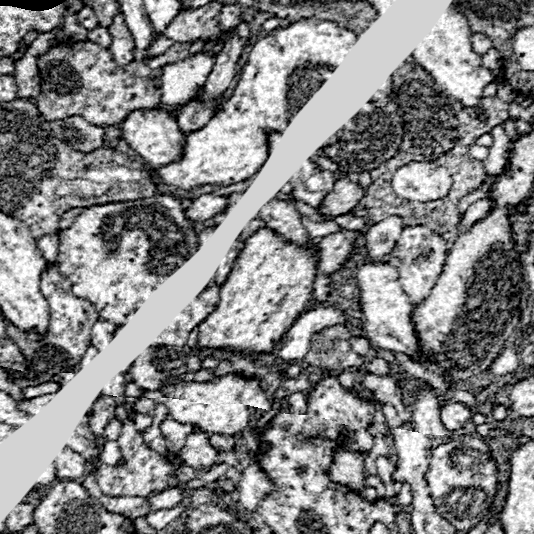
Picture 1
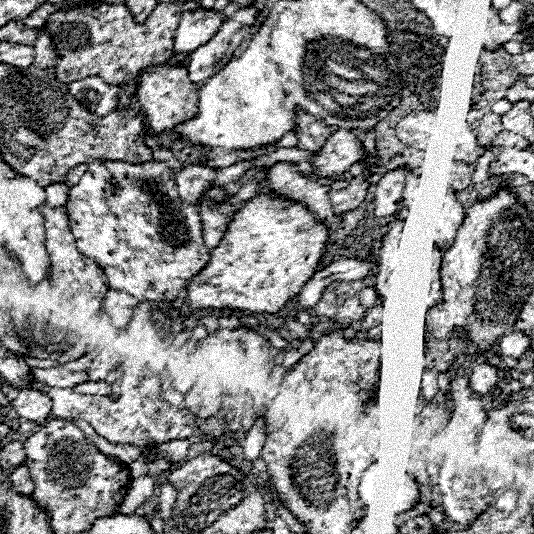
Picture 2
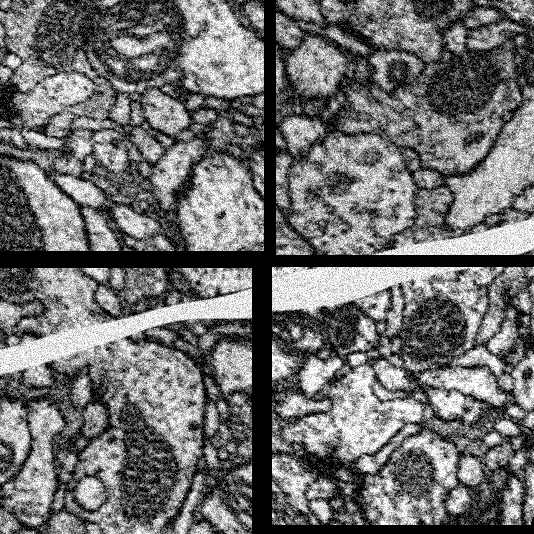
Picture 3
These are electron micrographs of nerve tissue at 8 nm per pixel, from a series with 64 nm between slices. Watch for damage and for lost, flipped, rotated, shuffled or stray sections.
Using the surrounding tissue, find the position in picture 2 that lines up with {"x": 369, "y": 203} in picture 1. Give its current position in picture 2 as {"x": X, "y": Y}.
{"x": 376, "y": 150}

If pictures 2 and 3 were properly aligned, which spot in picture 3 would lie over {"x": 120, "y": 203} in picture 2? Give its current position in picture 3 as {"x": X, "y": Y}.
{"x": 365, "y": 177}

